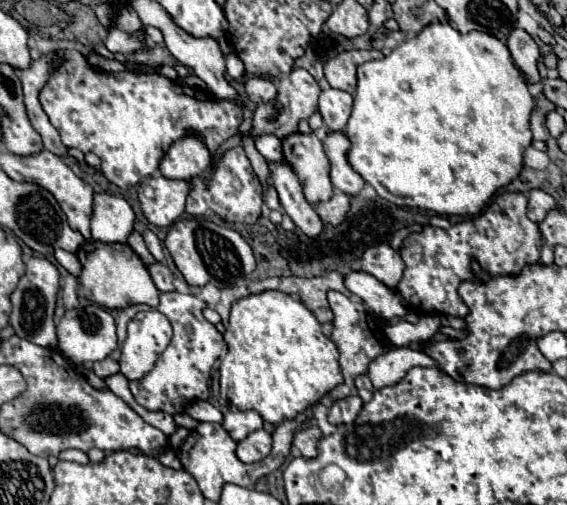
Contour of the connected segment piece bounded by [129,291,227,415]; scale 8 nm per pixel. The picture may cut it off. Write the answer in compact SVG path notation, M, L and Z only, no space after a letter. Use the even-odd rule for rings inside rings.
M161 293L159 311L169 319L173 327L173 337L167 349L159 355L153 369L139 381L135 381L135 387L129 387L133 397L139 405L143 405L149 411L163 411L169 415L185 413L187 405L193 401L207 401L209 397L209 375L213 363L227 353L227 345L223 341L223 335L217 331L215 325L211 325L203 317L205 301L201 301L195 295L181 295L181 293Z

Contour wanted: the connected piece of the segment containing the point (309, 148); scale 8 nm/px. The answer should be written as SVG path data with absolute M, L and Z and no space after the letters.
M293 133L283 141L283 159L297 173L303 183L305 199L315 205L331 199L333 185L329 179L329 159L323 151L323 143L315 133Z

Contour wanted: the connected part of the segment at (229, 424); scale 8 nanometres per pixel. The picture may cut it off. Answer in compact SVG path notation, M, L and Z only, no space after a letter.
M227 411L223 413L223 429L235 439L241 441L255 429L263 427L263 419L257 411Z

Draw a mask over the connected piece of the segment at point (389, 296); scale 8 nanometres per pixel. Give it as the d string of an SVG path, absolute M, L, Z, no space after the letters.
M349 273L345 277L345 287L355 293L357 297L361 297L361 301L377 315L377 317L385 317L385 319L401 319L409 313L405 299L395 291L391 291L387 285L379 283L373 275L369 273Z

